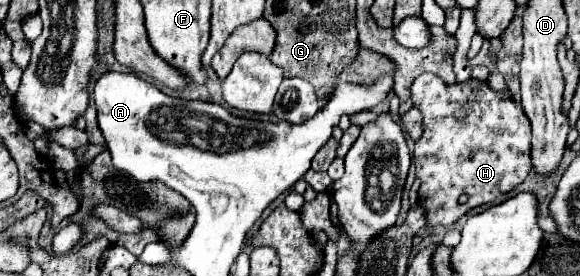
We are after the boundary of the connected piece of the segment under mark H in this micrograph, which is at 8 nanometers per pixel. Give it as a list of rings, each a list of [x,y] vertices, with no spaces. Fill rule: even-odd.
[[[422,73],[420,77],[416,77],[416,81],[412,83],[410,87],[412,91],[412,101],[414,101],[414,107],[422,111],[422,127],[424,127],[424,133],[422,137],[416,141],[414,145],[414,165],[416,165],[416,177],[422,181],[420,185],[420,191],[418,191],[418,203],[426,209],[426,227],[436,227],[436,225],[452,225],[454,221],[458,221],[464,213],[468,213],[470,209],[478,207],[478,205],[484,205],[484,203],[490,203],[494,201],[498,195],[504,195],[508,191],[512,191],[514,187],[518,187],[530,173],[532,169],[532,161],[530,161],[530,121],[526,121],[526,115],[522,111],[522,107],[518,107],[510,95],[502,95],[502,93],[494,93],[488,89],[488,85],[484,81],[476,81],[476,79],[470,79],[470,81],[464,81],[464,83],[454,83],[454,85],[446,85],[440,81],[440,77],[432,75],[432,73]],[[462,193],[468,193],[470,199],[468,199],[468,205],[462,205],[458,203],[458,197]]]

